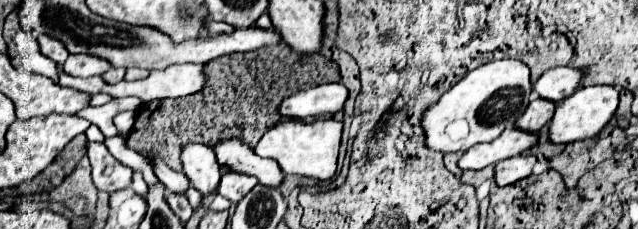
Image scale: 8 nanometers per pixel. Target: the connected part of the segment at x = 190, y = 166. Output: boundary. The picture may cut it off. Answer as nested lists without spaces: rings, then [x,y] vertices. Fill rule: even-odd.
[[[186,144],[182,148],[182,170],[190,184],[202,192],[210,194],[212,190],[218,188],[220,182],[220,166],[214,158],[214,150],[210,146],[202,144]]]

